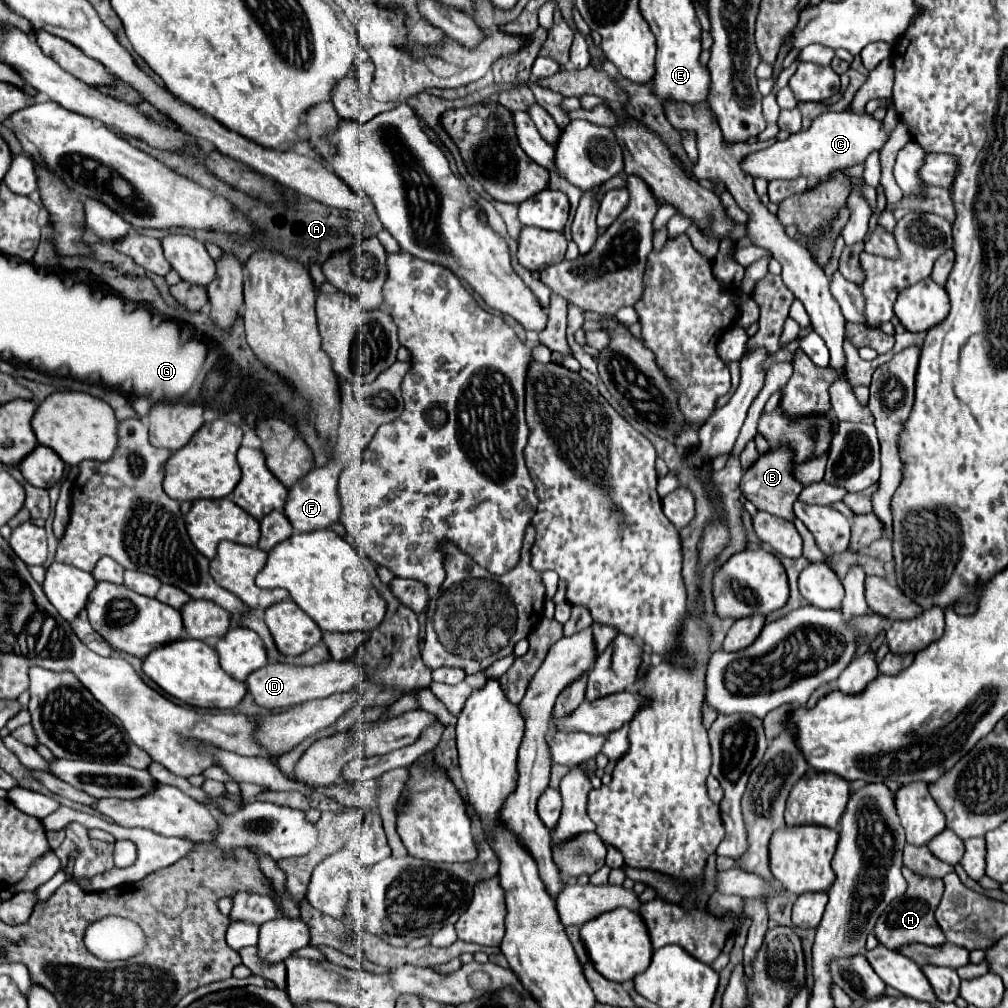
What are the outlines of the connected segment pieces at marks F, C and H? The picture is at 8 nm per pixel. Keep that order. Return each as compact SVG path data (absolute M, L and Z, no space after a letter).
M332 460L330 464L326 464L322 468L310 470L302 480L298 480L288 490L288 500L286 500L286 506L284 506L284 514L292 522L294 532L314 532L314 530L330 528L332 524L340 522L342 500L340 500L340 494L338 494L338 478L340 478L342 470L344 470L342 460Z
M850 110L844 112L826 112L818 116L808 130L802 130L798 134L792 134L784 142L776 142L756 154L748 154L744 158L744 170L752 174L754 178L764 180L788 180L788 178L812 178L820 180L826 178L832 170L856 166L866 160L866 156L872 150L880 150L888 136L880 130L878 120L874 120L870 114L854 114Z
M904 868L902 874L908 882L908 890L904 892L904 896L892 900L888 904L888 910L884 910L884 914L880 914L876 928L874 928L878 942L890 950L896 950L898 946L908 944L908 942L920 942L926 946L942 946L946 940L944 940L940 926L934 920L934 910L944 894L944 882L938 878L920 878L918 874L910 872L908 868Z

